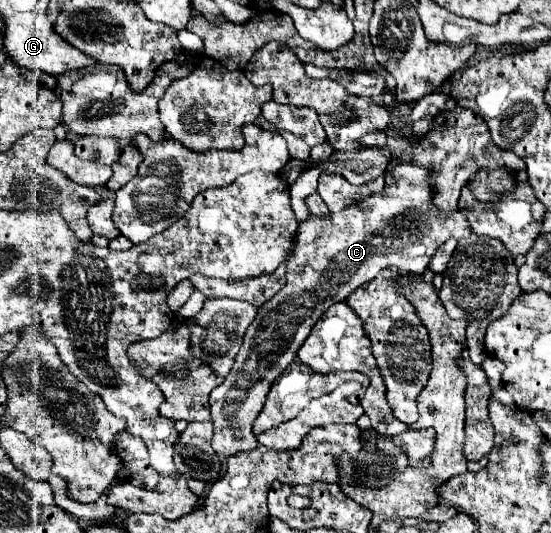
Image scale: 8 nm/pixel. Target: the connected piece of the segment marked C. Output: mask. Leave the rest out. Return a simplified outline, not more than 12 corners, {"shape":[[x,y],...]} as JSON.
{"shape":[[429,170],[301,222],[285,286],[211,392],[211,444],[257,448],[277,376],[333,304],[391,266],[423,274],[461,212]]}

